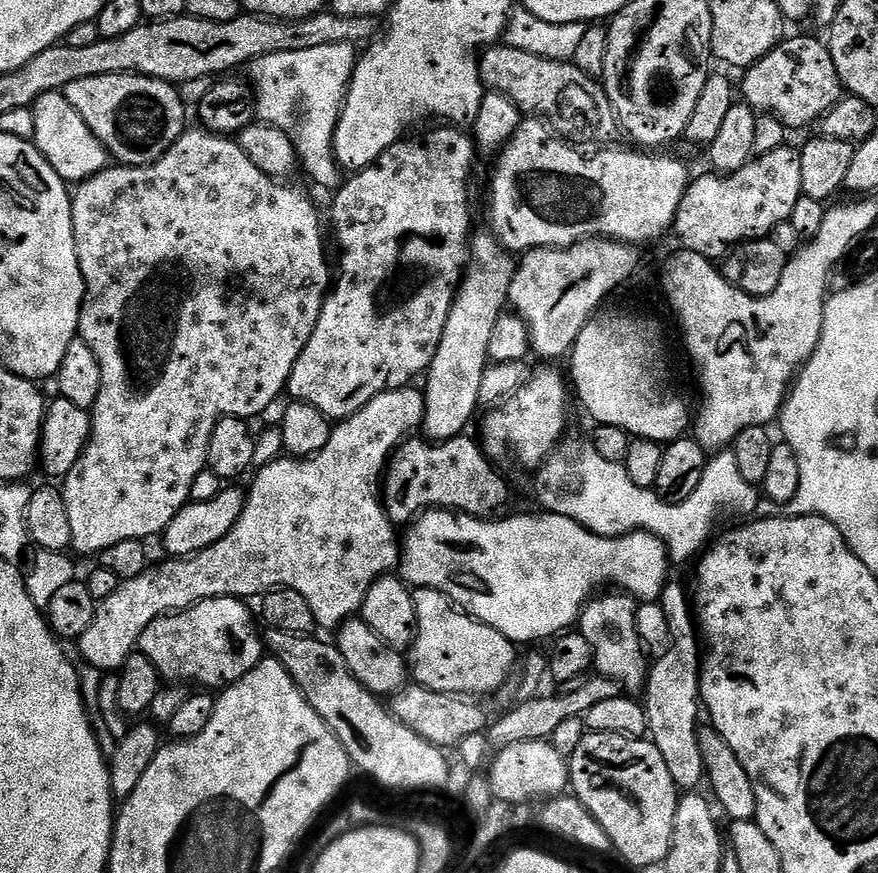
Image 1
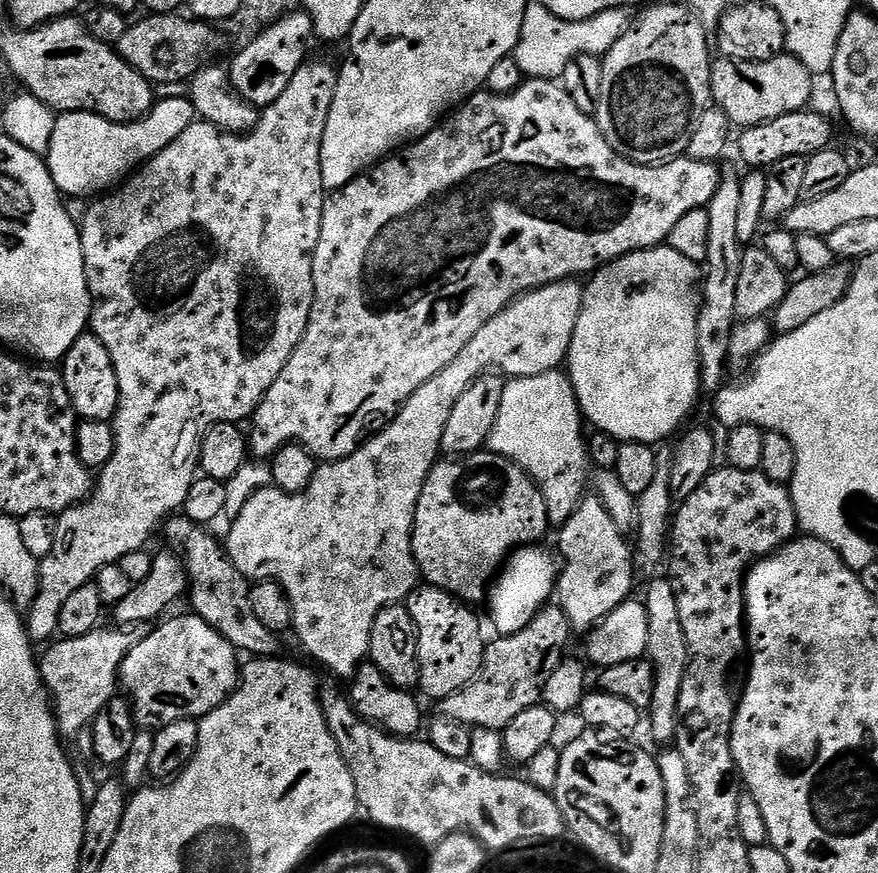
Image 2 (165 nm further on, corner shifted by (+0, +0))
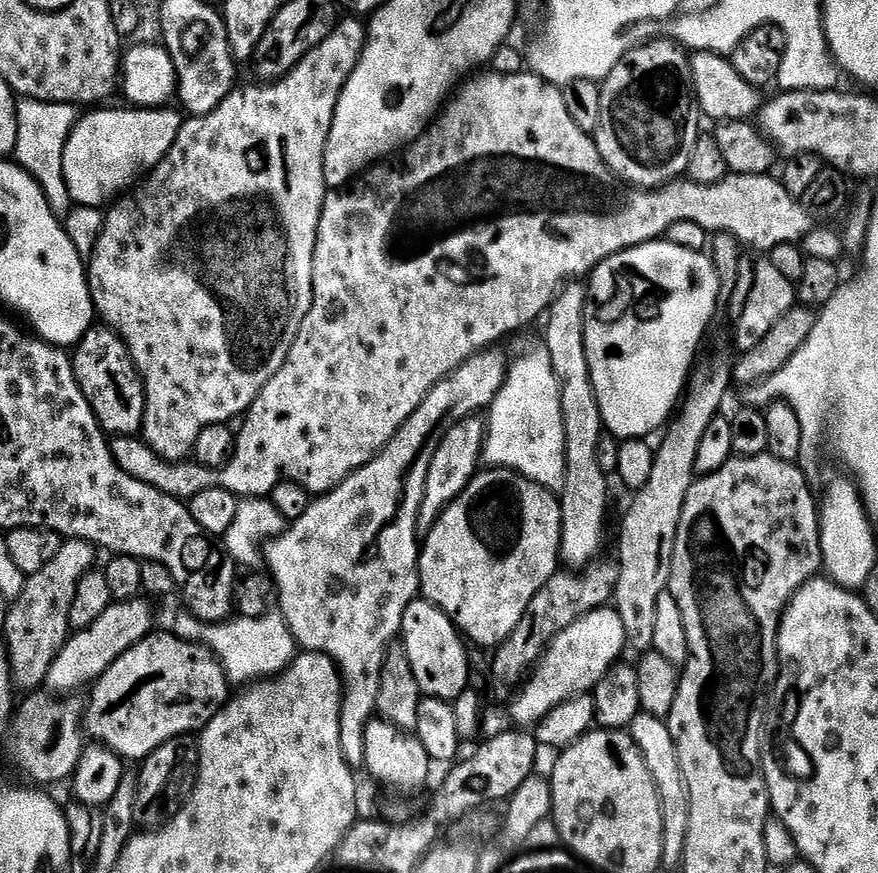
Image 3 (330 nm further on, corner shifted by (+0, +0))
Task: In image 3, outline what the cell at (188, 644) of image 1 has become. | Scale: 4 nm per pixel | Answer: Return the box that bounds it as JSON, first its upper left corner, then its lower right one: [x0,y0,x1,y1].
[82,631,230,762]

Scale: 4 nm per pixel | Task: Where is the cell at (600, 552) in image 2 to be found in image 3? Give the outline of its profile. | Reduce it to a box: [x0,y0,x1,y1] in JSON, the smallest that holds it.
[542,282,609,570]

